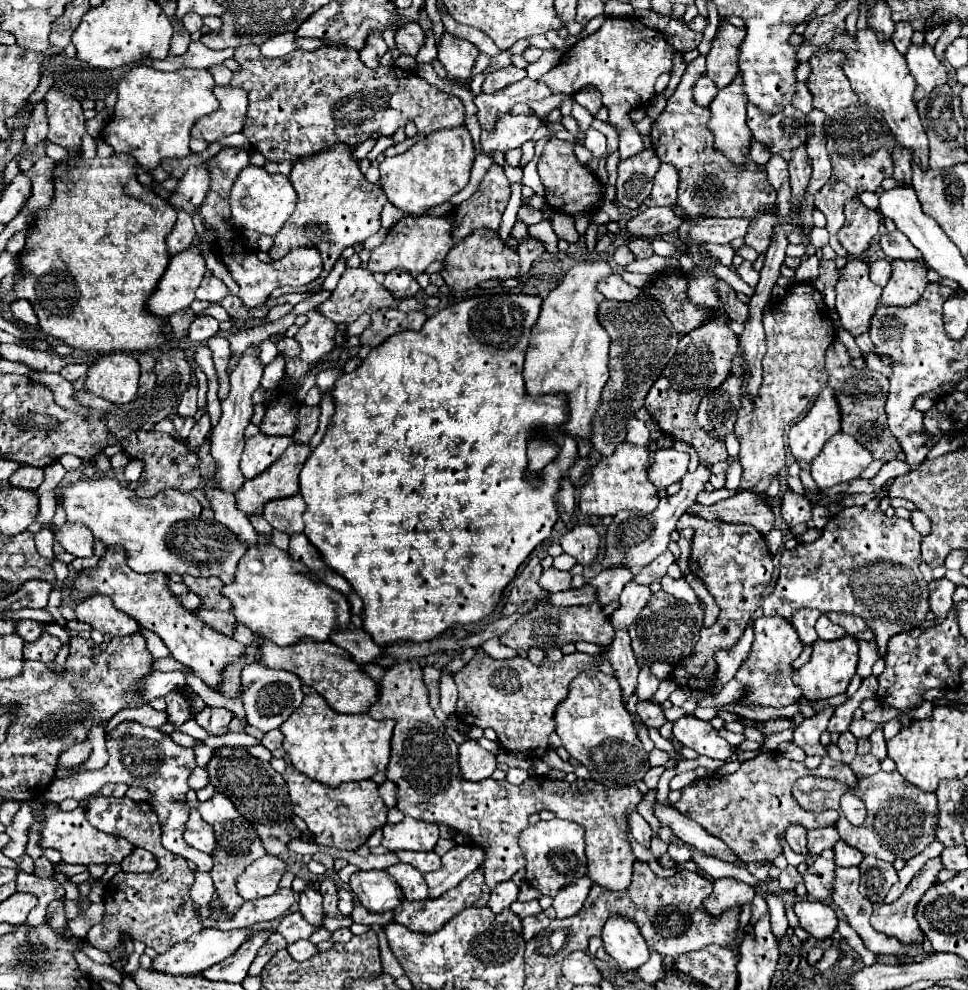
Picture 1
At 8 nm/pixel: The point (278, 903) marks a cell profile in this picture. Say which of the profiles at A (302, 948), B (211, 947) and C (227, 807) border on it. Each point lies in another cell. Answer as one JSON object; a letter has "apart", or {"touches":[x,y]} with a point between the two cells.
{"A":"apart","B":{"touches":[227,929]},"C":{"touches":[237,910]}}

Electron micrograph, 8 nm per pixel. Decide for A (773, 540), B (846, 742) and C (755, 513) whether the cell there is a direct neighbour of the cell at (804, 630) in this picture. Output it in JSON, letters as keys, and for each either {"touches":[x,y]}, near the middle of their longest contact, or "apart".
{"A":"apart","B":"apart","C":"apart"}

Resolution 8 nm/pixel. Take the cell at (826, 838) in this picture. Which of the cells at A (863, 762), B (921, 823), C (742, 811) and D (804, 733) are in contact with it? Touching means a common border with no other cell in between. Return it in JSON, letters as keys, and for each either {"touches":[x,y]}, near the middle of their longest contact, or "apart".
{"A":"apart","B":{"touches":[837,831]},"C":{"touches":[820,827]},"D":"apart"}

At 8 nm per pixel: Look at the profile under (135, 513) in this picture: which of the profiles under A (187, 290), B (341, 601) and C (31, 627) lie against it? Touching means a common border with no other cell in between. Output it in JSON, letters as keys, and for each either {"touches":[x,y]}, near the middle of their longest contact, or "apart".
{"A":"apart","B":{"touches":[236,567]},"C":"apart"}

